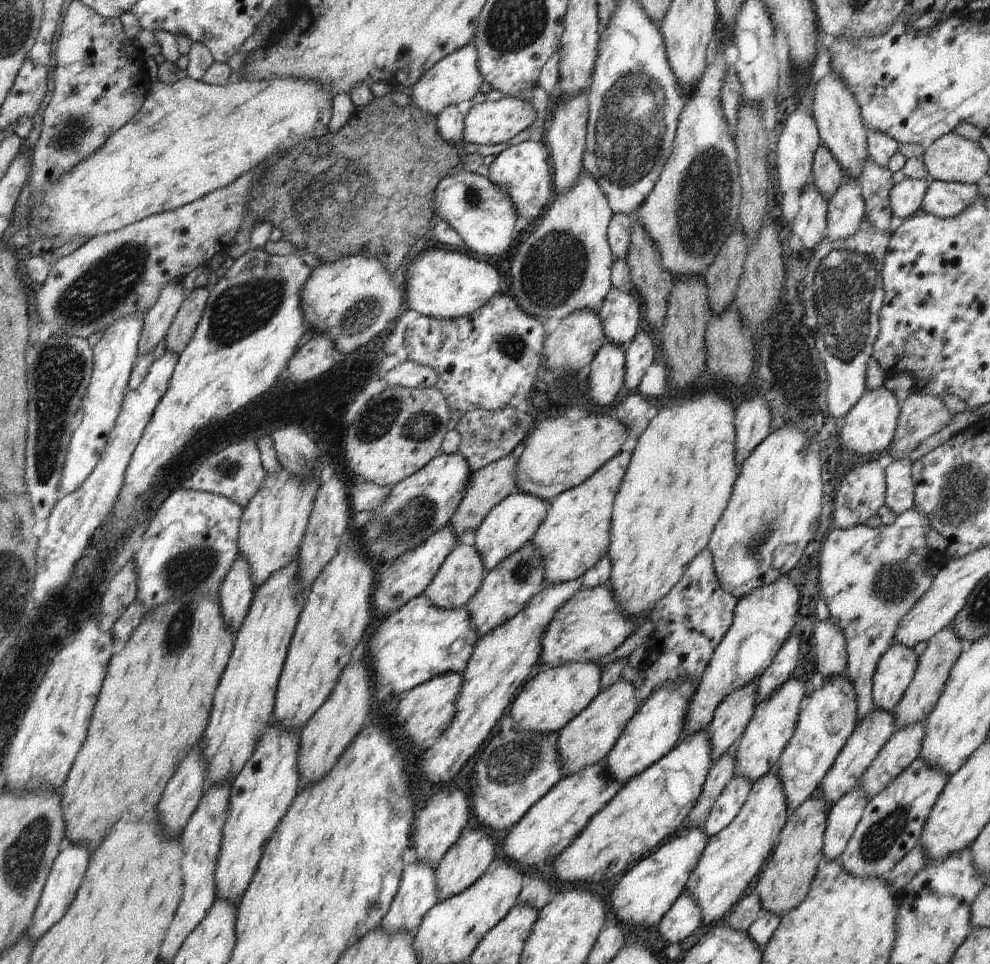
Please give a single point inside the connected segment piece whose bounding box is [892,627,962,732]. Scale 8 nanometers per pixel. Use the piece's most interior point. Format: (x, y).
(943, 649)

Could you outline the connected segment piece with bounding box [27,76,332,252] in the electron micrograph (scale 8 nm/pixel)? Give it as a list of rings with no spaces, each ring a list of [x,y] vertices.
[[[186,77],[173,84],[151,83],[142,108],[120,130],[60,179],[45,188],[39,205],[27,217],[30,237],[40,238],[46,251],[79,237],[120,230],[150,215],[190,204],[217,188],[233,183],[272,152],[289,152],[302,141],[328,133],[332,116],[330,93],[310,79],[276,77],[261,81],[233,78],[224,86]]]

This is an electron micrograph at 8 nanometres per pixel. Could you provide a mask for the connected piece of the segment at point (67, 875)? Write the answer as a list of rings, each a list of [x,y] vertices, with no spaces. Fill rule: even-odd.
[[[64,838],[60,845],[60,852],[54,859],[48,878],[44,883],[44,888],[38,906],[33,914],[31,925],[26,930],[26,936],[31,940],[42,938],[54,926],[54,922],[62,920],[62,914],[66,914],[66,910],[72,904],[74,894],[76,894],[76,890],[78,890],[78,886],[80,886],[80,882],[84,878],[88,860],[90,860],[90,856],[88,856],[86,848],[82,848],[82,846],[78,846],[78,844],[74,844],[72,841]]]

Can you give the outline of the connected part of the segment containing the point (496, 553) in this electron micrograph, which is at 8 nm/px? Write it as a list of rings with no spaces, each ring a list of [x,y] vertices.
[[[516,492],[499,502],[475,529],[475,544],[486,572],[491,571],[511,554],[518,552],[526,543],[530,542],[542,521],[546,518],[549,501]]]

